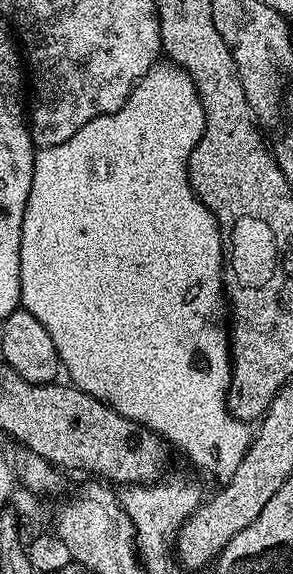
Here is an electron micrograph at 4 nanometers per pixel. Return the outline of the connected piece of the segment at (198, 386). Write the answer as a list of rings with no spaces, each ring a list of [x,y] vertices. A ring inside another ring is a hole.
[[[158,61],[140,79],[126,105],[109,115],[94,117],[70,141],[62,145],[41,147],[36,151],[30,197],[22,221],[20,242],[20,302],[23,310],[34,313],[58,349],[61,368],[69,375],[71,386],[107,403],[122,417],[133,419],[163,437],[169,444],[181,447],[196,467],[213,475],[220,485],[230,482],[234,469],[250,449],[254,431],[249,424],[236,419],[228,408],[228,390],[232,380],[230,331],[220,327],[220,310],[226,307],[226,248],[220,238],[220,226],[210,209],[194,193],[188,180],[188,158],[204,132],[204,110],[194,81],[171,61]]]

